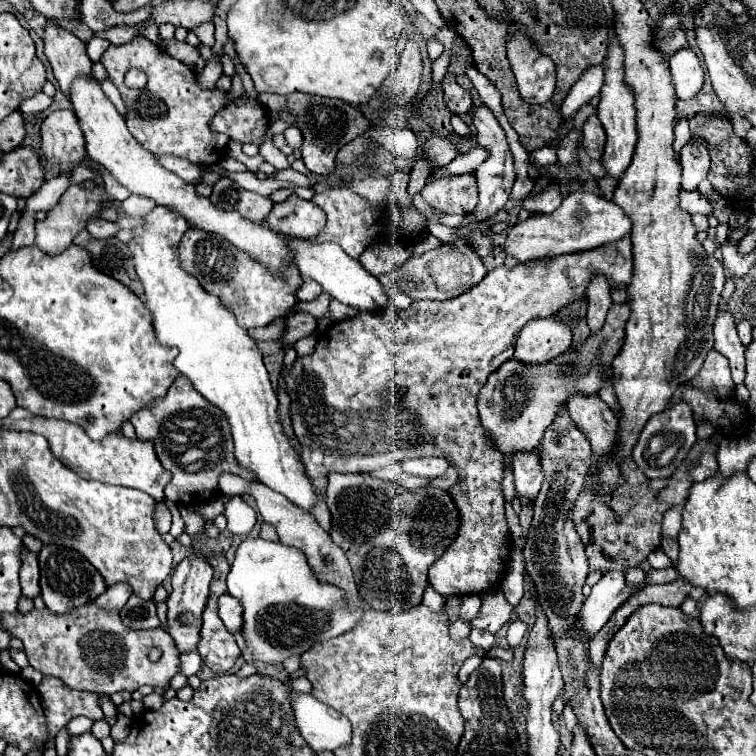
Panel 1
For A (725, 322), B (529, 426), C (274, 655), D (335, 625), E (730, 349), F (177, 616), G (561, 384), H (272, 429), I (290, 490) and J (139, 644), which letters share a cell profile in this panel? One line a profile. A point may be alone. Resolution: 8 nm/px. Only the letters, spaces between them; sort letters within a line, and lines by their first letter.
A E
B G
C D
F
H I
J

